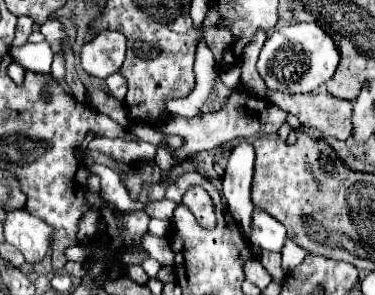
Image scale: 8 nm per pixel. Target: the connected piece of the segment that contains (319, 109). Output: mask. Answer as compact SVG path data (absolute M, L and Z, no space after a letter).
M322 87L318 97L310 95L288 95L268 89L268 99L284 111L296 115L306 127L316 127L322 137L334 137L346 141L352 133L352 103L330 97Z

